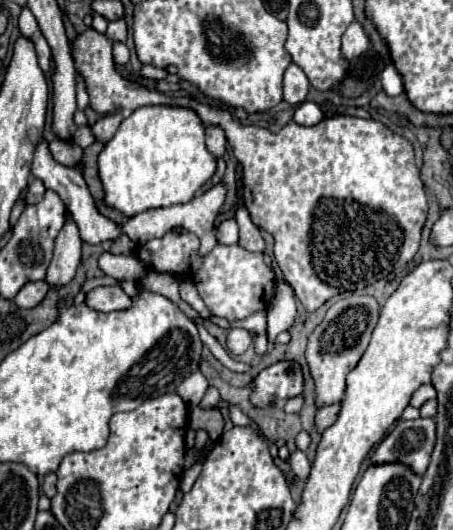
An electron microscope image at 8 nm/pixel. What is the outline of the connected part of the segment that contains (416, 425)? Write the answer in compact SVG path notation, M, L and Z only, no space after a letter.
M434 419L398 421L396 427L376 447L370 465L402 463L416 475L424 475L436 443Z

